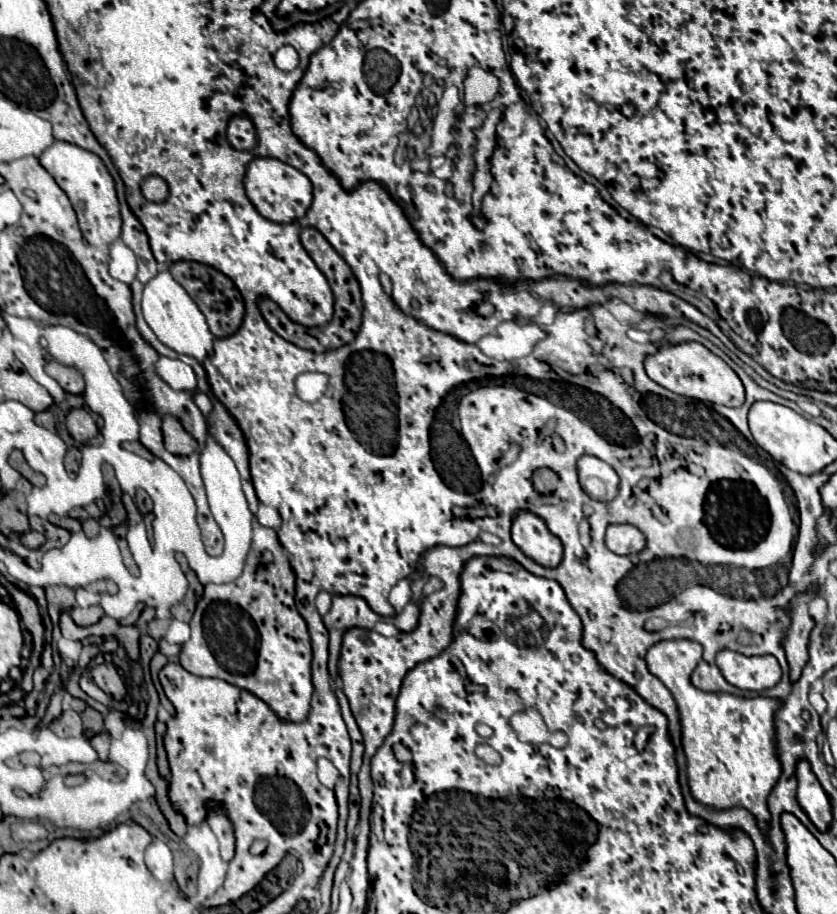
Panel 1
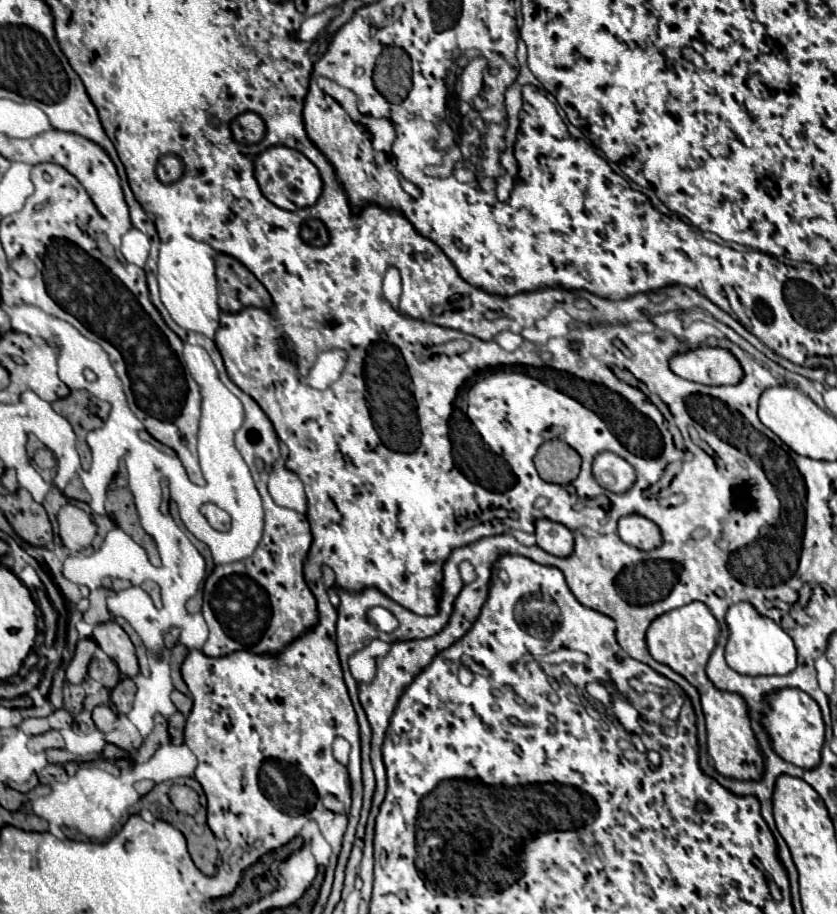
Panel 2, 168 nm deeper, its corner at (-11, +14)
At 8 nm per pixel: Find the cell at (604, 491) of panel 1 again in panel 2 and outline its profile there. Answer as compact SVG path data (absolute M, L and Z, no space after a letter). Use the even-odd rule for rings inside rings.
M599 453L593 461L593 475L611 493L625 493L635 483L633 467L615 453Z

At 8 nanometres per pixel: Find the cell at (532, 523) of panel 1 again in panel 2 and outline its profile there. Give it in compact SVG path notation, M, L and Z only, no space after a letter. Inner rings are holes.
M539 519L535 525L535 537L537 545L555 557L569 557L573 553L573 533L561 523Z

